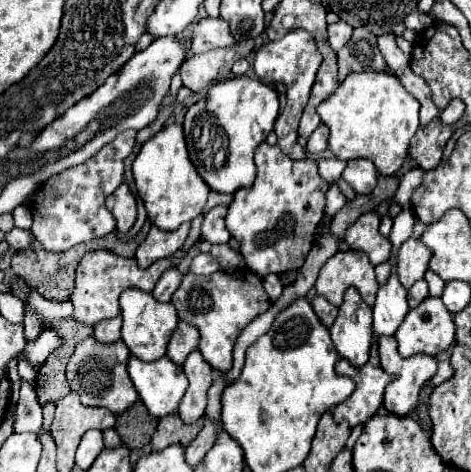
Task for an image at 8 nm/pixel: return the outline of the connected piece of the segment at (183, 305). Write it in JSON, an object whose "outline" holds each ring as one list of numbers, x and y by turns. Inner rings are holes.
{"outline":[[217,271,209,277,193,277,185,275,179,289,173,295,173,305,181,321,191,323,199,329,201,341,199,351,203,359,217,371,229,371,233,363,233,347,241,331,261,313,265,313,271,305,265,289,263,279,253,271,235,271,225,273],[263,297,263,303,261,303]]}

